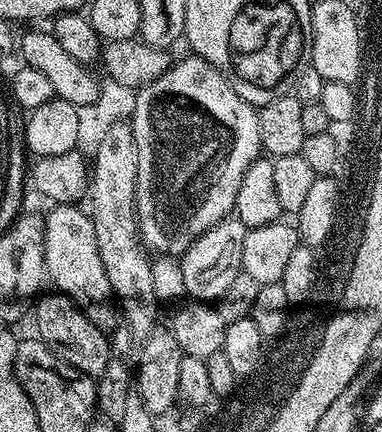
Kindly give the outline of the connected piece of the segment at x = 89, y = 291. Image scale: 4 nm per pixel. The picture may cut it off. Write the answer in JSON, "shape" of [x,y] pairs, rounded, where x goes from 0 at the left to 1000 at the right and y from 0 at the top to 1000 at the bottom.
{"shape":[[[207,472],[136,475],[115,502],[115,627],[128,653],[139,650],[144,667],[170,688],[186,688],[188,699],[220,722],[225,738],[246,748],[246,757],[275,766],[306,759],[309,706],[293,685],[288,646],[277,646],[277,618],[267,618],[267,590],[257,590],[257,553],[246,544],[246,516],[228,491],[209,486]]]}

